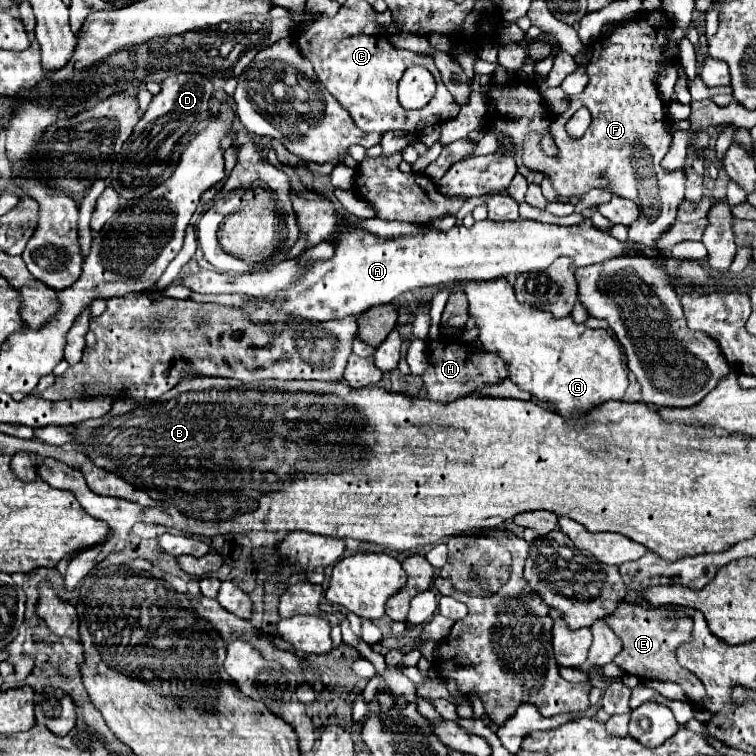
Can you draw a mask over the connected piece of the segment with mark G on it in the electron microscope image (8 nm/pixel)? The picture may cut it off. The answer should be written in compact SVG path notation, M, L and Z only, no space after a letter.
M506 278L494 280L466 280L444 286L448 294L464 292L468 296L468 312L478 326L478 340L486 348L486 352L498 354L508 368L510 380L520 386L522 390L530 392L540 402L562 416L578 416L588 412L592 406L608 402L608 400L622 400L628 388L628 372L622 362L622 354L618 342L606 330L592 330L584 324L576 324L570 316L554 318L546 310L532 308L530 304L520 304L514 296L514 288Z

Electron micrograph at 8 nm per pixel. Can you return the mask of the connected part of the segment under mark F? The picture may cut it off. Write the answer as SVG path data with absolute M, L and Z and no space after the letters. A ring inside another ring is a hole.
M662 10L642 12L616 22L612 34L602 36L590 46L592 56L586 66L588 86L570 98L566 112L550 126L558 154L544 158L538 140L528 138L522 156L530 170L540 170L552 178L552 186L560 196L580 198L590 188L604 188L616 196L634 200L640 206L640 216L630 226L628 242L648 244L650 248L654 248L660 234L674 224L686 184L686 172L682 168L668 172L660 164L670 150L672 134L666 130L666 108L658 94L658 78L660 72L670 68L680 56L678 44L668 38L670 26L670 18ZM580 106L592 112L592 124L582 138L572 138L564 126Z

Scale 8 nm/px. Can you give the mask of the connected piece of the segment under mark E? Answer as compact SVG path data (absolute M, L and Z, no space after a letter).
M620 602L618 610L614 614L604 616L608 626L614 630L614 634L622 640L622 652L614 658L614 662L626 672L634 674L642 680L662 680L662 682L676 682L686 692L690 704L694 708L702 706L702 700L706 698L704 684L698 680L698 676L690 674L690 670L682 668L676 660L676 640L678 646L690 640L694 622L688 618L682 610L666 610L666 608L648 608L636 602Z

